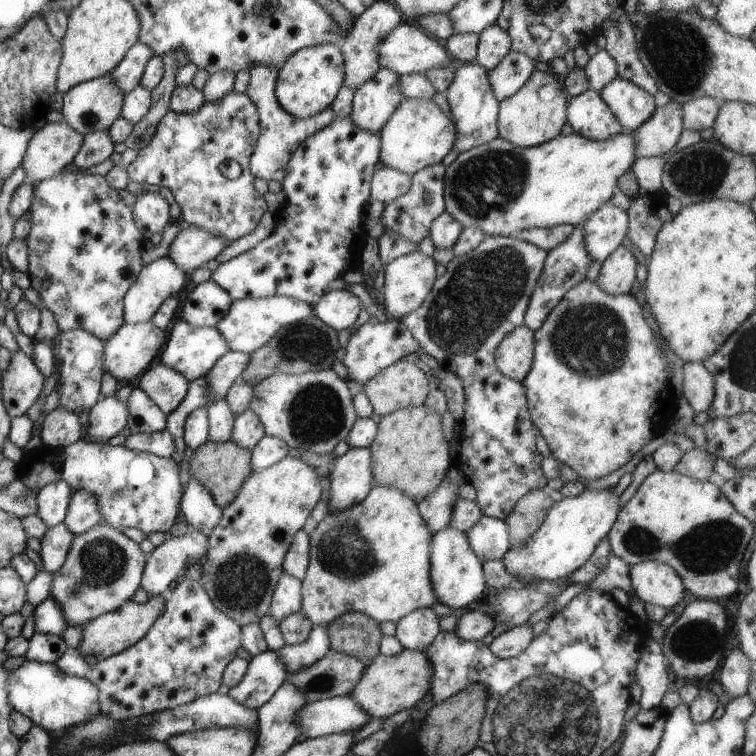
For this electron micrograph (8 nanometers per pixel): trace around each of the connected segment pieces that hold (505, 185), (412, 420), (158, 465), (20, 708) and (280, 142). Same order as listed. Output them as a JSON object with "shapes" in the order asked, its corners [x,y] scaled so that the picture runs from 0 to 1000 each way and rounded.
{"shapes":[[[[824,172],[820,177],[815,177],[815,180],[807,180],[804,185],[783,185],[772,183],[772,180],[762,175],[754,179],[743,179],[743,176],[741,176],[730,185],[698,196],[680,193],[680,190],[675,190],[675,188],[669,188],[669,185],[659,180],[643,190],[636,190],[616,201],[607,202],[607,205],[603,206],[603,212],[590,221],[587,235],[589,279],[593,280],[601,291],[606,291],[612,302],[635,302],[644,312],[683,312],[687,307],[702,302],[725,302],[743,298],[763,300],[775,294],[775,291],[778,291],[778,288],[798,270],[807,267],[810,257],[812,257],[813,249],[817,246],[817,235],[820,235],[825,228],[835,225],[835,220],[839,217],[841,210],[839,198],[841,198],[841,188],[839,188],[839,179],[835,172]]],[[[556,536],[507,549],[499,562],[500,571],[488,590],[492,602],[492,643],[526,646],[526,651],[534,651],[554,667],[582,643],[599,612],[594,598],[595,586],[587,579],[585,549]]],[[[110,579],[82,593],[67,597],[65,591],[53,590],[42,597],[30,598],[29,608],[22,612],[22,632],[46,652],[66,638],[85,635],[95,648],[115,648],[130,659],[130,677],[136,690],[160,700],[161,697],[183,698],[190,706],[222,704],[235,687],[238,661],[241,661],[241,635],[238,618],[229,606],[214,606],[194,598],[183,598],[167,593],[163,587],[146,589],[112,583]]],[[[33,873],[24,885],[16,886],[11,915],[16,937],[66,971],[85,968],[134,943],[130,907],[116,897],[85,892],[74,877]]],[[[341,85],[336,90],[331,90],[331,107],[324,123],[336,135],[344,151],[344,180],[341,188],[336,192],[336,204],[331,206],[331,228],[339,235],[349,235],[354,241],[360,238],[373,241],[378,233],[378,217],[389,198],[407,183],[431,169],[443,156],[444,151],[439,148],[439,142],[421,148],[418,153],[410,156],[392,156],[381,151],[373,138],[365,130],[365,104],[369,97],[369,89],[352,87],[352,85]]]]}

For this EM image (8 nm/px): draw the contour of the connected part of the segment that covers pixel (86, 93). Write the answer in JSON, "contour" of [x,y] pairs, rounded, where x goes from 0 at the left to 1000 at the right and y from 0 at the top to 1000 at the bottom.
{"contour":[[[146,97],[124,106],[111,107],[86,123],[81,146],[83,160],[93,164],[108,180],[144,171],[151,159],[159,153],[164,127],[164,122],[151,111]]]}

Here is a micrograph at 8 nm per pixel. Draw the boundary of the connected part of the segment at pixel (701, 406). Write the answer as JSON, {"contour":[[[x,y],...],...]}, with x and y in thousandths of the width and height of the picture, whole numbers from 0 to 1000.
{"contour":[[[906,479],[903,493],[903,525],[919,546],[935,544],[944,529],[944,499],[927,479]]]}

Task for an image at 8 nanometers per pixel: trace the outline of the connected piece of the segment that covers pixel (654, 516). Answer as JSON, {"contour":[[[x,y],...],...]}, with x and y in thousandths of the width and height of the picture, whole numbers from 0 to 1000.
{"contour":[[[868,620],[852,634],[839,656],[820,673],[816,687],[812,689],[803,710],[811,731],[817,738],[825,741],[825,743],[835,747],[841,747],[852,742],[868,742],[884,746],[901,762],[909,783],[915,784],[923,792],[952,794],[952,791],[958,791],[958,788],[968,788],[968,786],[976,780],[979,772],[978,751],[981,741],[984,741],[984,730],[997,709],[997,694],[999,692],[989,688],[980,677],[976,677],[976,673],[947,640],[942,640],[942,638],[937,635],[914,634],[911,630],[902,628],[894,623],[878,624],[877,622]]]}

